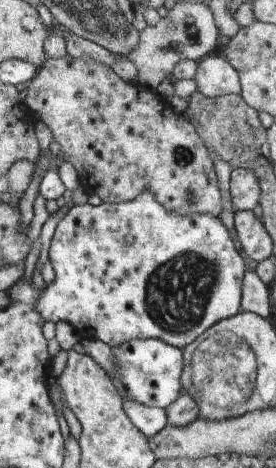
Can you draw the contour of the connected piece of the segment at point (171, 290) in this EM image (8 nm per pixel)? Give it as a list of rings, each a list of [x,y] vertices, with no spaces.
[[[151,192],[139,194],[138,197],[135,197],[135,200],[126,203],[101,203],[98,206],[87,203],[83,206],[69,208],[66,216],[57,224],[48,253],[55,271],[55,280],[53,280],[53,284],[45,287],[43,296],[35,304],[38,307],[39,314],[48,321],[51,320],[51,322],[68,322],[78,335],[89,339],[102,340],[110,347],[119,346],[119,344],[135,340],[135,338],[153,338],[162,339],[163,342],[183,349],[195,342],[213,324],[232,318],[240,312],[239,302],[241,302],[241,282],[243,282],[243,274],[245,274],[245,262],[239,256],[235,244],[231,242],[227,228],[221,224],[219,216],[203,214],[203,212],[189,214],[189,216],[175,214],[173,210],[168,211]]]

